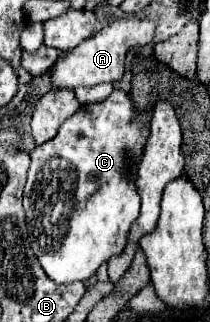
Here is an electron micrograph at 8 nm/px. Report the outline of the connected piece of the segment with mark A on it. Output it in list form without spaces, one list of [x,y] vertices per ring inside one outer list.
[[[122,17],[122,19],[112,19],[104,29],[82,41],[78,47],[62,55],[56,65],[52,67],[52,85],[54,87],[68,87],[76,89],[80,85],[84,87],[94,87],[100,83],[116,83],[124,75],[124,59],[130,47],[138,45],[148,45],[154,39],[154,29],[156,23],[148,19],[138,19],[138,17]]]

